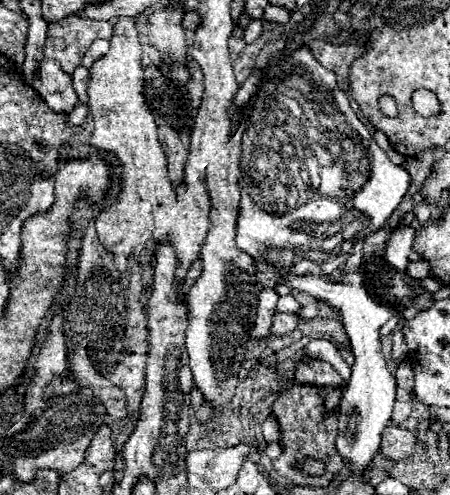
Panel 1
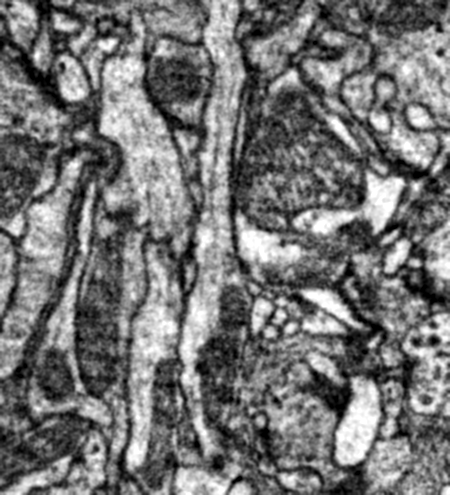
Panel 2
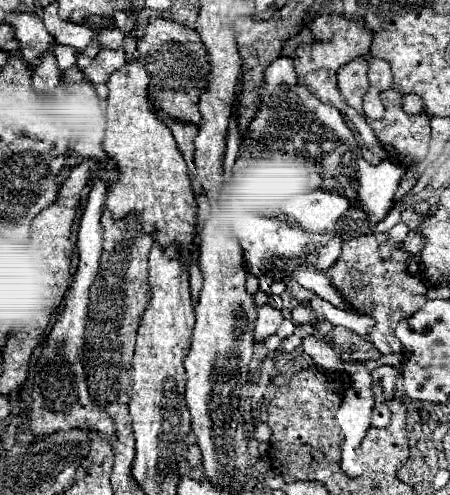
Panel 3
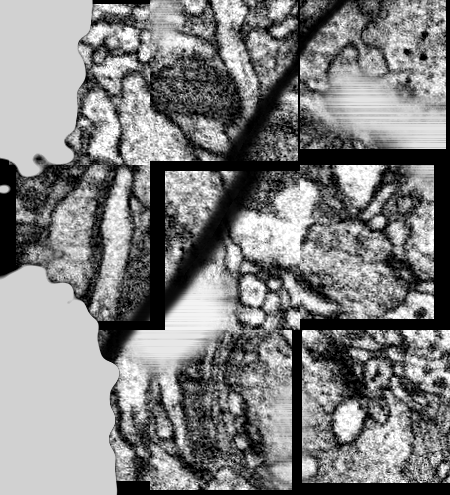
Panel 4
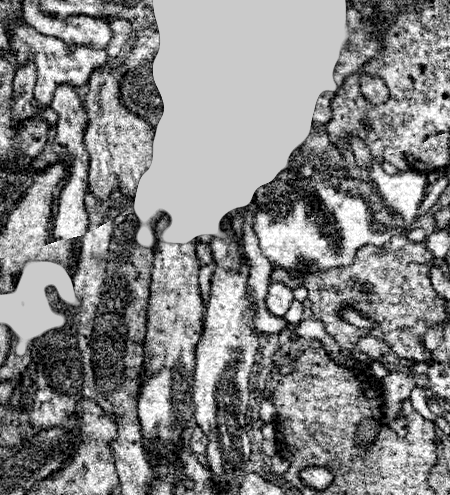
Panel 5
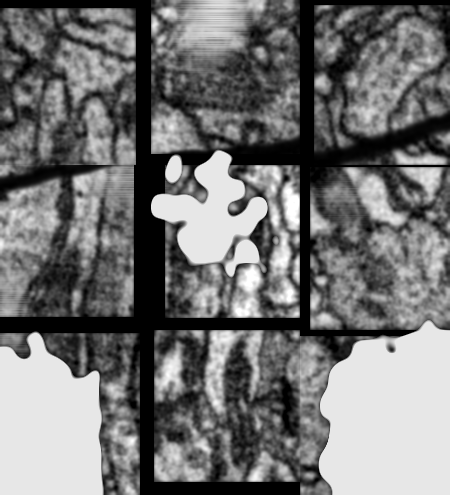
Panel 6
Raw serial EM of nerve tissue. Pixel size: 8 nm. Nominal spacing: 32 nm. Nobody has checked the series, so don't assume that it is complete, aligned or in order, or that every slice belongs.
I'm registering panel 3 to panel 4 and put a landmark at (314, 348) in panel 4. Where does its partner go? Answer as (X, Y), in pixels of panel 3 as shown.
(322, 360)

